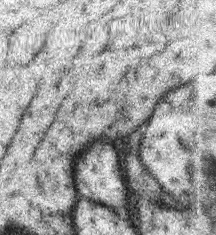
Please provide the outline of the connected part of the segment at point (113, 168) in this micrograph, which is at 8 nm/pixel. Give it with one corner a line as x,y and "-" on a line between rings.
95,142
91,144
79,158
75,164
75,188
77,189
78,198
86,198
93,200
98,204
111,208
121,217
129,217
130,189
125,185
123,172
119,167
119,158
117,152
111,144
107,142

